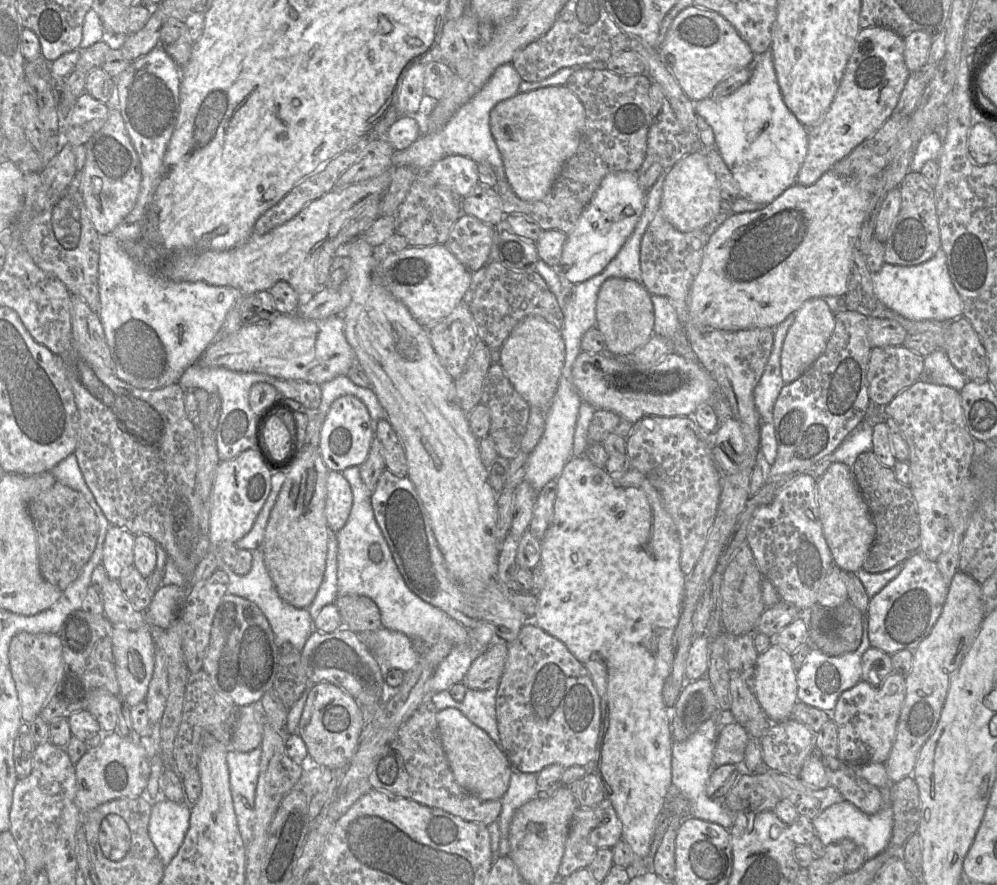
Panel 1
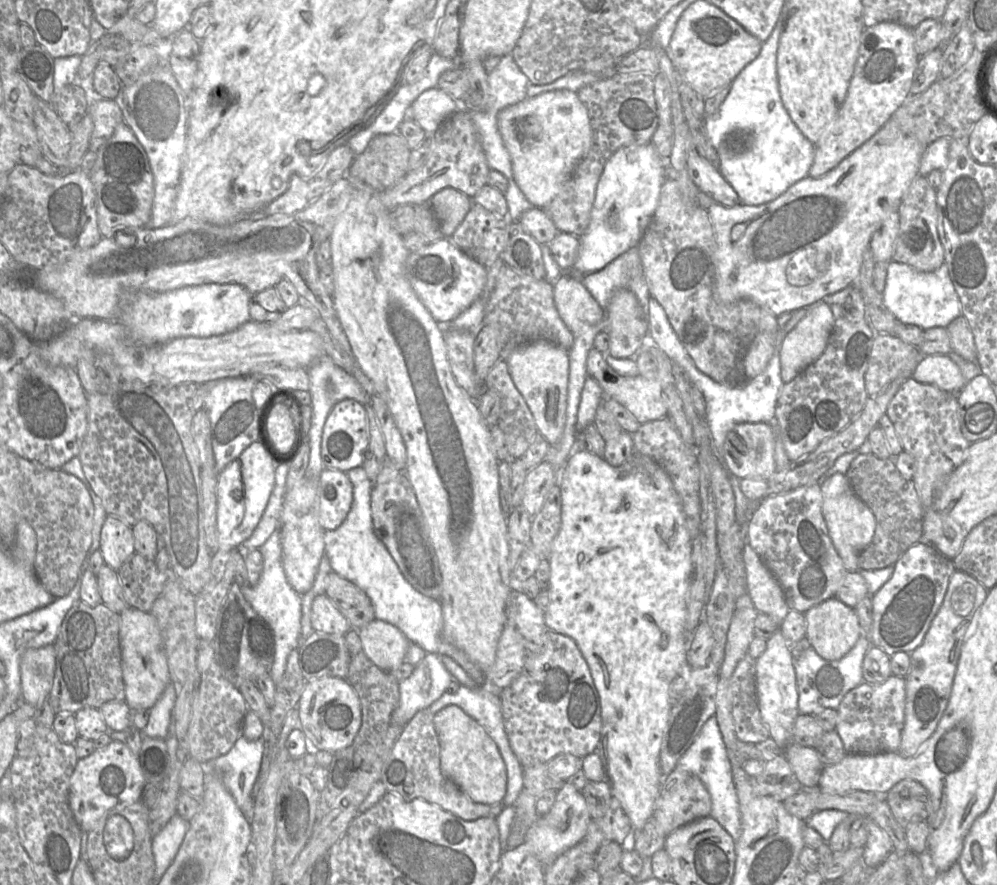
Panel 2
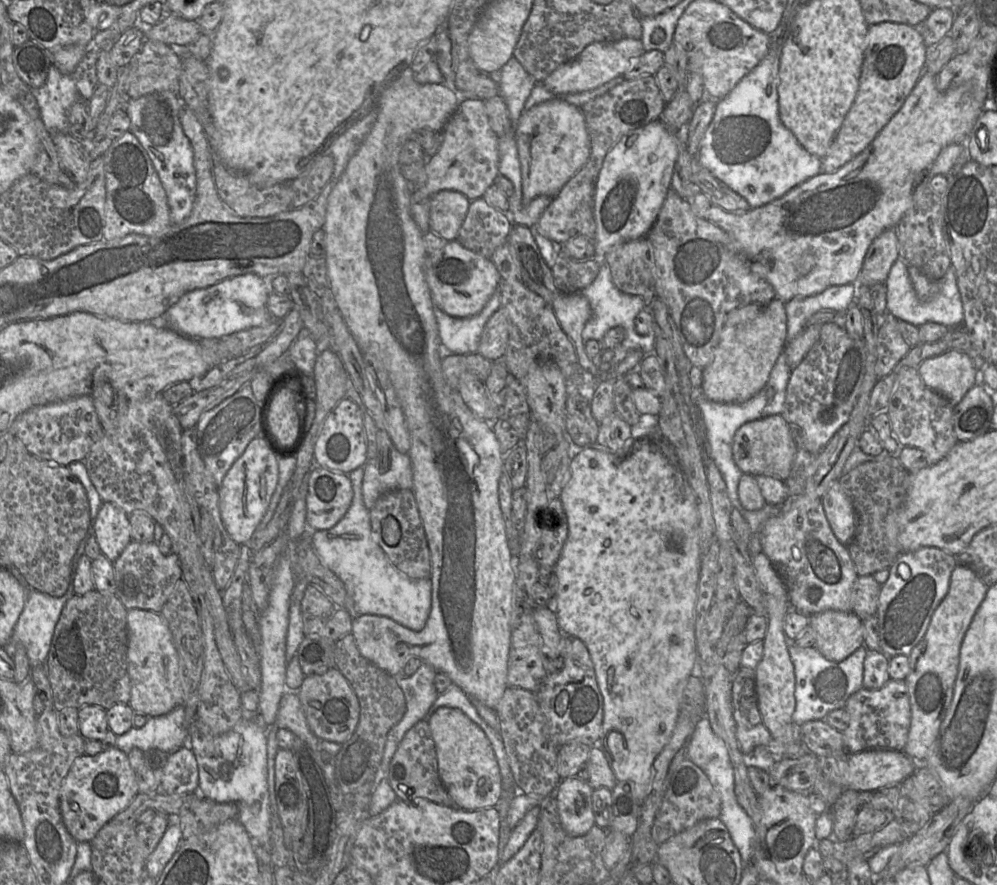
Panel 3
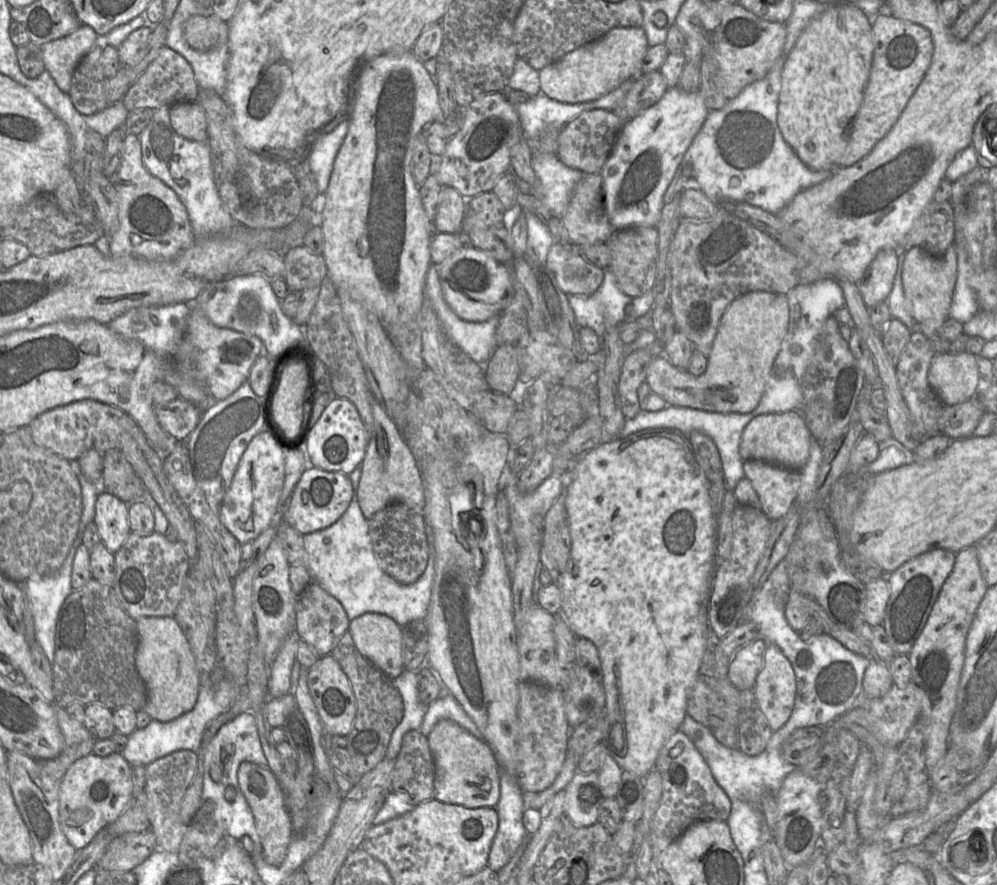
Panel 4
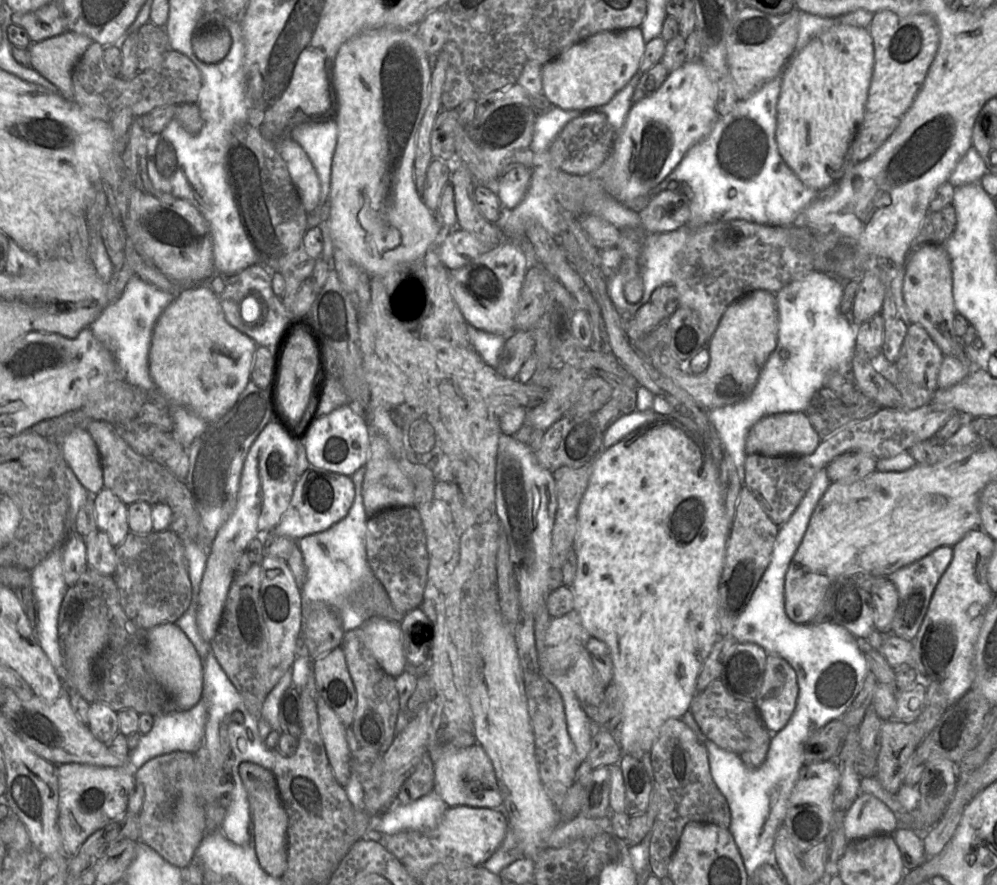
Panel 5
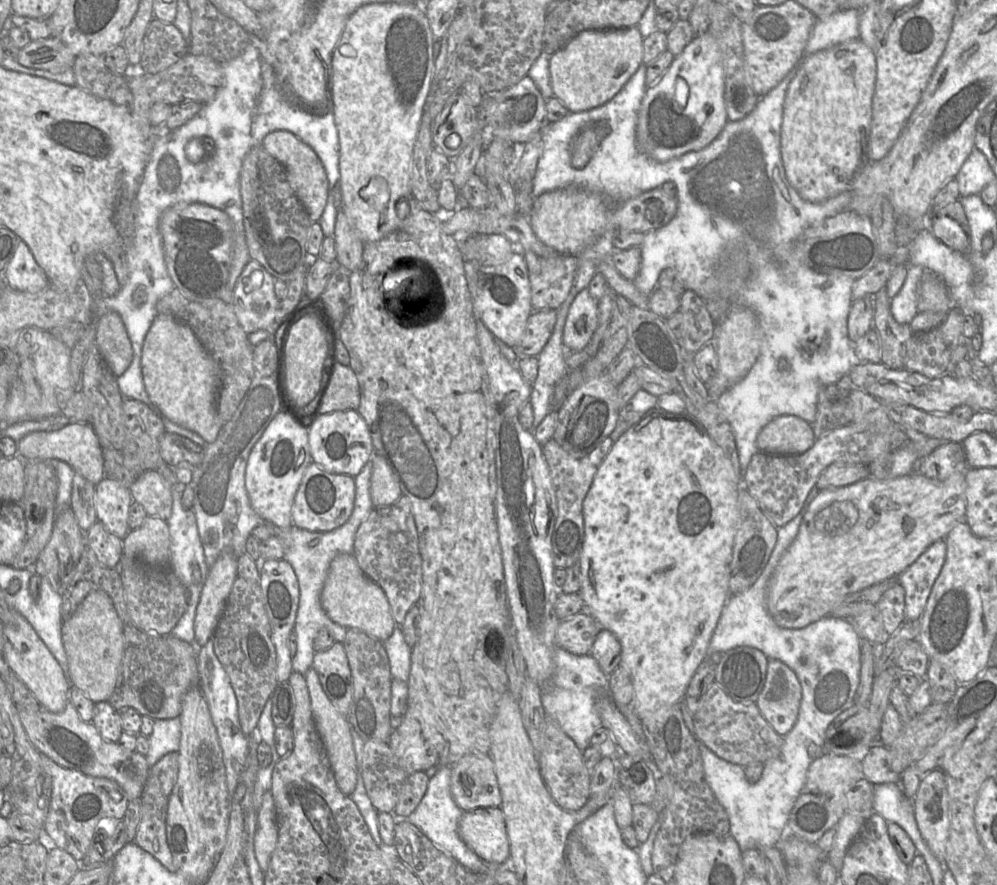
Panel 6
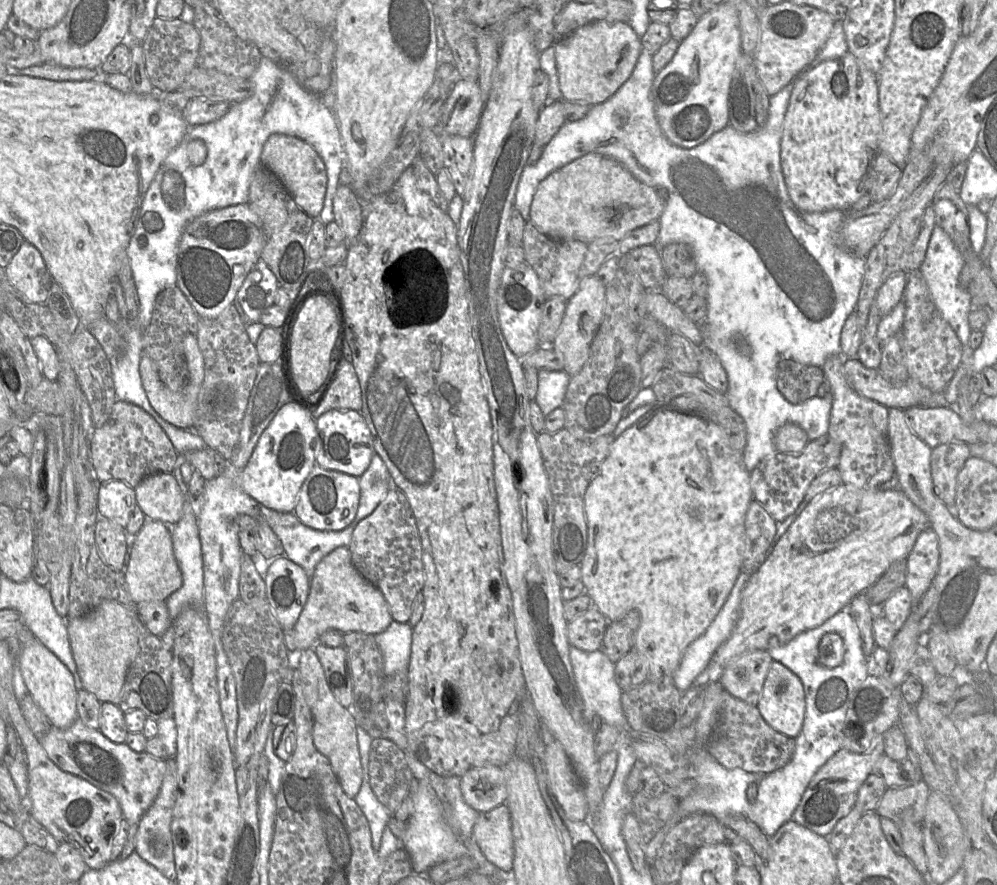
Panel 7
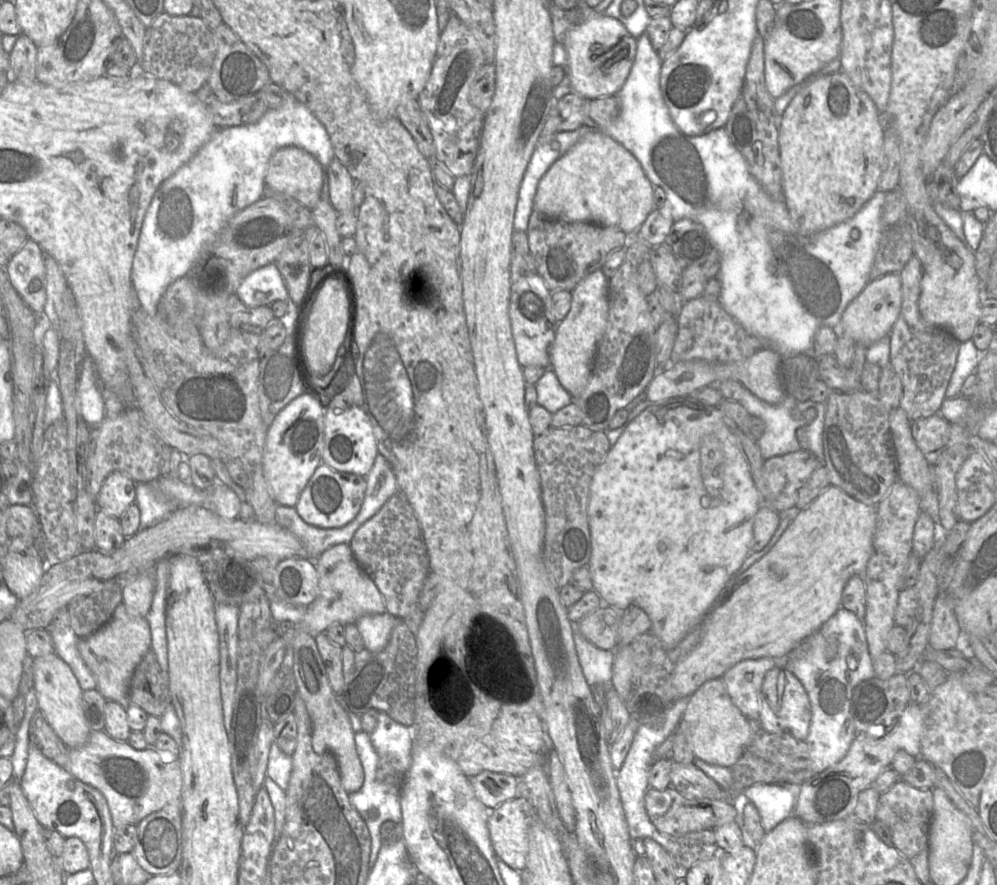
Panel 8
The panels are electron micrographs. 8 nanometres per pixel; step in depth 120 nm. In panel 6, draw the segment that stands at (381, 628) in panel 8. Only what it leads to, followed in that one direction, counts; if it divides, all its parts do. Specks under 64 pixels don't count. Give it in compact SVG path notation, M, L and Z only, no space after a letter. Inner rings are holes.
M399 625L383 641L383 644L388 655L392 678L408 682L411 671L412 648L406 643Z

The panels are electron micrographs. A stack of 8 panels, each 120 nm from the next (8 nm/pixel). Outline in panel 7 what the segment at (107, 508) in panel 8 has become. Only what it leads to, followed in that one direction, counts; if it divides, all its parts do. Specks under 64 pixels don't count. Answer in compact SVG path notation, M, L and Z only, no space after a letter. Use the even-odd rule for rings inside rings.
M113 479L99 483L99 517L105 517L125 528L136 505L135 489L125 482Z

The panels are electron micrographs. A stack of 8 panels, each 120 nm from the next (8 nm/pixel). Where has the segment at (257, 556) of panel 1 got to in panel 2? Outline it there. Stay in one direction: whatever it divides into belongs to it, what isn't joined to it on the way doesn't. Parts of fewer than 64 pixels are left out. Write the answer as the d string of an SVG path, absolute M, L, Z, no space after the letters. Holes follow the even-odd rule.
M279 529L274 531L258 549L263 556L263 570L257 585L240 587L244 598L254 611L271 627L274 634L274 660L270 676L275 684L281 682L286 673L287 657L293 649L299 648L301 629L301 595L288 583L282 564L282 545Z

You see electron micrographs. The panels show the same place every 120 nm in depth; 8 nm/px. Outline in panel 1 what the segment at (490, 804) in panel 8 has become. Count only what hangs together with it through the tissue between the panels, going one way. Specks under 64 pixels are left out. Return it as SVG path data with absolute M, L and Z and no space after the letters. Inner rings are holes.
M456 708L442 709L436 718L442 746L456 782L480 800L500 800L508 789L513 772L503 749Z

